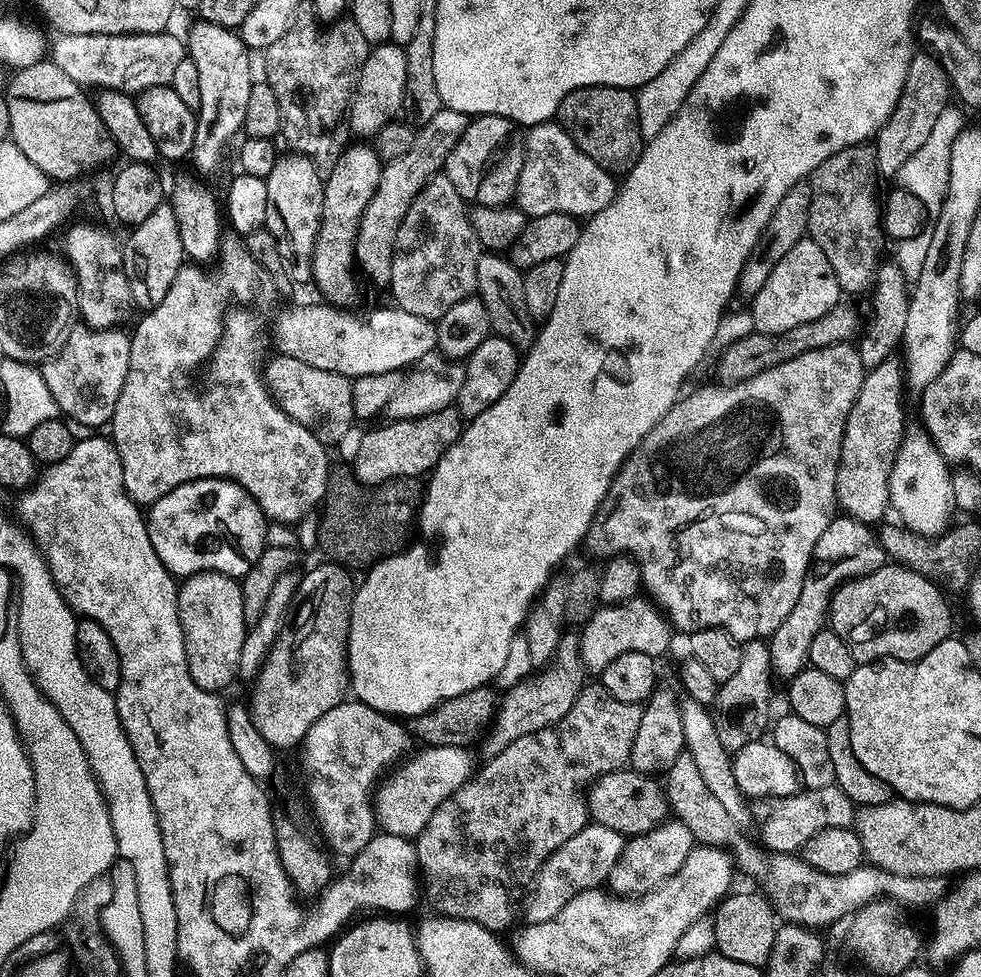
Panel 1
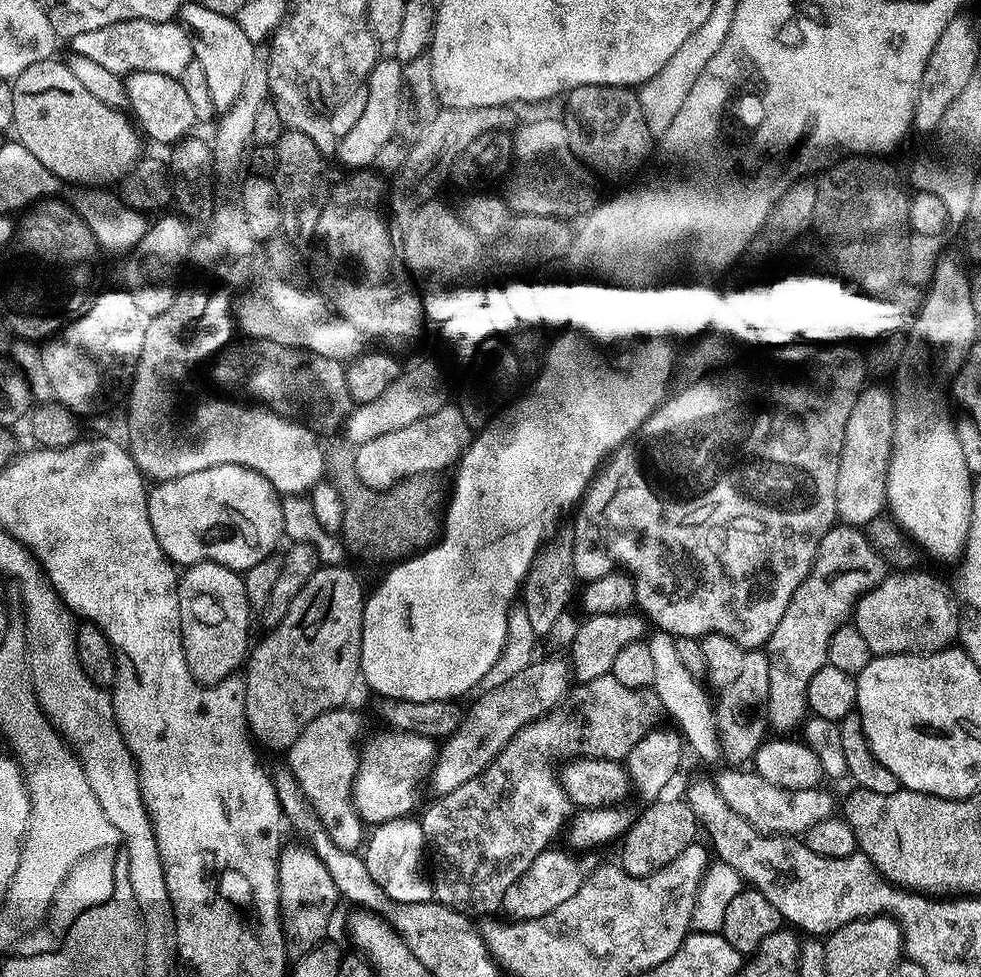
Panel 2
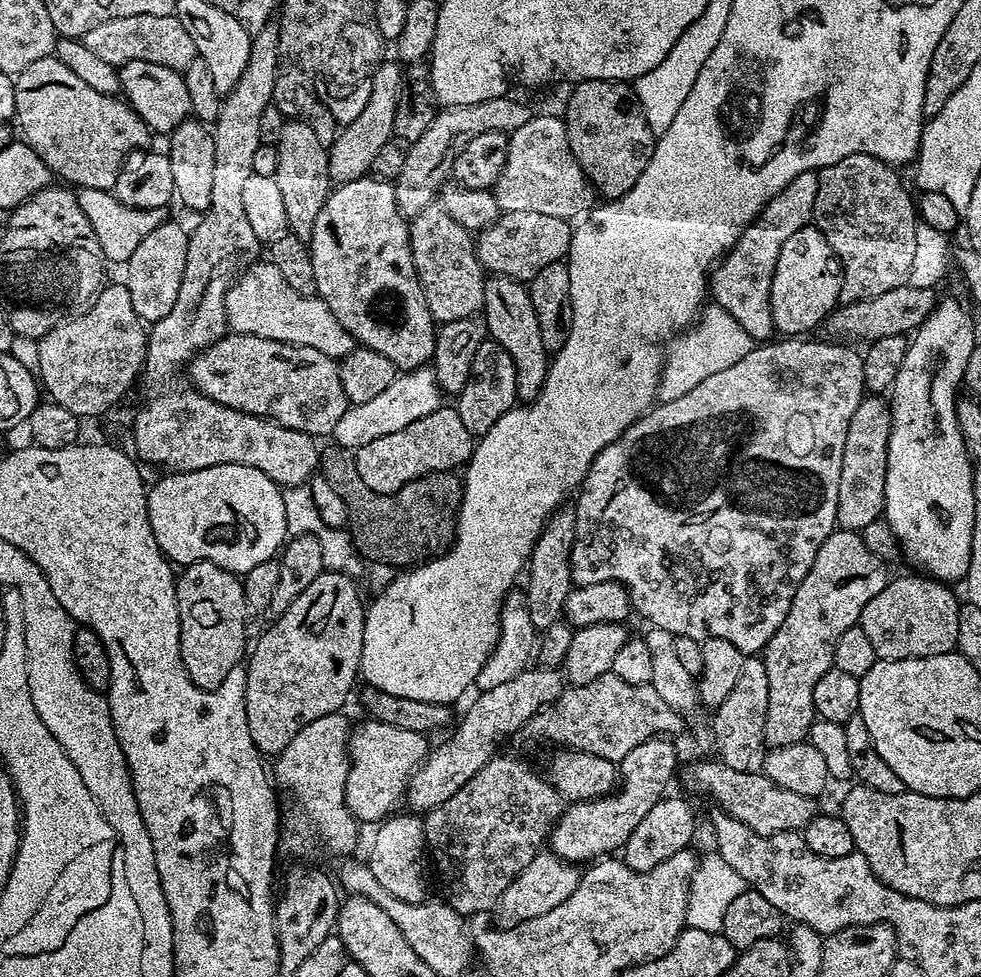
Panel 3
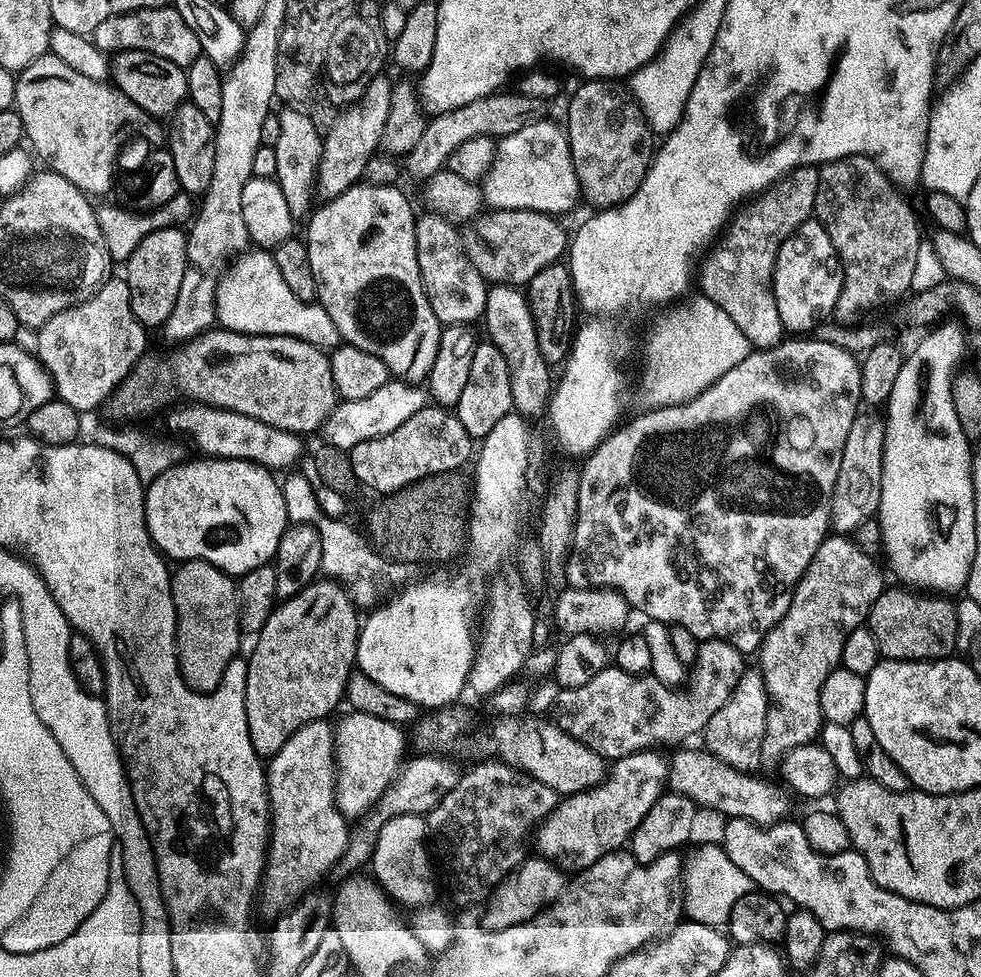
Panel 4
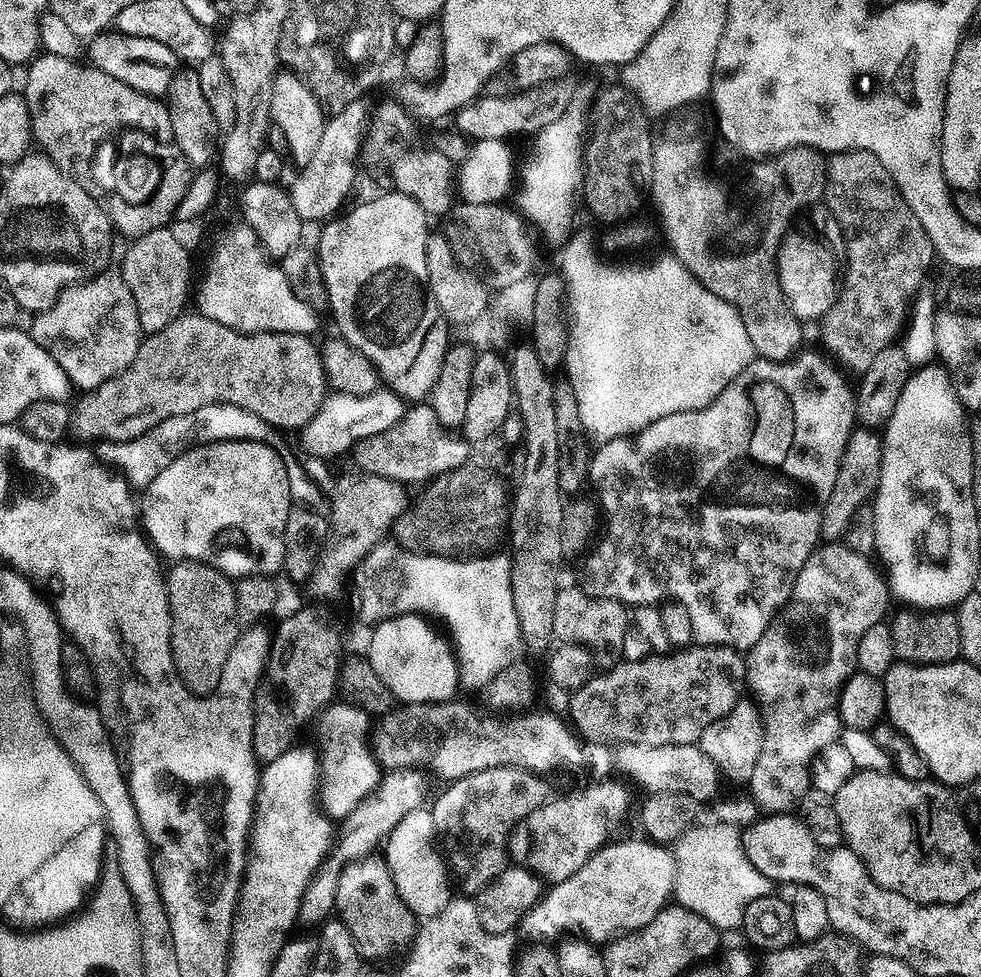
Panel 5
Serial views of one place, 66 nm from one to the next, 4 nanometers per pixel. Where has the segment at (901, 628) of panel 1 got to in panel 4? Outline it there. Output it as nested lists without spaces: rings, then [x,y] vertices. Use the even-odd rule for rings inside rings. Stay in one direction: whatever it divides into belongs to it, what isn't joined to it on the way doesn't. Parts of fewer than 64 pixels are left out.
[[[904,586],[895,587],[885,587],[868,611],[866,624],[876,636],[881,657],[885,660],[949,659],[956,652],[958,642],[955,603],[936,594],[921,594]]]

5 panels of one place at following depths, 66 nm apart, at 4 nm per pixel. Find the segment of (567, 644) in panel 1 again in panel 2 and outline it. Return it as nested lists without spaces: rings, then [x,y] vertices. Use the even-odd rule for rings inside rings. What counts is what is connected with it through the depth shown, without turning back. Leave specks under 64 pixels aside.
[[[552,655],[556,656],[548,656],[545,660],[533,659],[532,664],[526,666],[526,670],[518,670],[518,674],[514,674],[514,678],[502,682],[502,686],[481,691],[479,693],[481,696],[477,698],[476,702],[471,707],[467,707],[464,721],[460,723],[460,729],[439,745],[436,767],[430,777],[430,788],[433,788],[436,796],[450,794],[450,790],[458,790],[458,786],[462,786],[462,782],[470,782],[470,778],[482,774],[482,770],[486,770],[486,766],[490,766],[490,762],[494,762],[494,758],[507,746],[510,738],[514,738],[514,734],[518,734],[518,730],[522,730],[530,722],[547,716],[553,708],[560,707],[561,702],[570,691],[574,677],[571,663],[565,657],[564,660],[560,657],[563,655]]]

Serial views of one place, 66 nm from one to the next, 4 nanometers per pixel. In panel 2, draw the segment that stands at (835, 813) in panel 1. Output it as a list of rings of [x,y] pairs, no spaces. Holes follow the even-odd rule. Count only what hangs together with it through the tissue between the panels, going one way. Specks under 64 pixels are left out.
[[[736,766],[725,769],[721,776],[715,777],[716,789],[722,794],[722,798],[726,798],[726,806],[730,806],[734,814],[746,818],[750,826],[754,826],[754,830],[764,836],[803,837],[804,832],[810,830],[810,826],[826,822],[826,818],[830,818],[837,811],[838,800],[835,800],[824,786],[790,790],[766,782],[752,770],[741,770]]]

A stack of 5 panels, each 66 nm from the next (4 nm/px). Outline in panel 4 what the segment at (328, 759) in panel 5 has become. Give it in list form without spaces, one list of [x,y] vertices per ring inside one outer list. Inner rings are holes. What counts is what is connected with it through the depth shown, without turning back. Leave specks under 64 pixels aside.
[[[349,711],[347,715],[334,724],[336,805],[345,818],[360,818],[372,811],[396,779],[405,759],[406,736],[400,733],[401,725],[374,718],[374,714]]]

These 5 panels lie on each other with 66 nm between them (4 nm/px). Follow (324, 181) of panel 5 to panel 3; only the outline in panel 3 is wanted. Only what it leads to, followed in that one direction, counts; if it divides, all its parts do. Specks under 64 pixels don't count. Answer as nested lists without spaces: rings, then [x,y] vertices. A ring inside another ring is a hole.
[[[381,63],[372,76],[372,89],[366,106],[362,106],[362,112],[356,118],[347,121],[341,127],[344,129],[340,133],[335,133],[336,141],[328,148],[329,181],[342,185],[351,180],[361,179],[371,169],[379,151],[393,139],[396,108],[402,103],[402,68],[399,63],[396,64]]]

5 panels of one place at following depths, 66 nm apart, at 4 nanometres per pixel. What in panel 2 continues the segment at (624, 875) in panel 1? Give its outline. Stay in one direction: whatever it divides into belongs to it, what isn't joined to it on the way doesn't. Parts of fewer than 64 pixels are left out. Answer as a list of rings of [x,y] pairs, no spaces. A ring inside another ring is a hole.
[[[680,798],[664,799],[649,803],[649,808],[632,825],[629,823],[623,833],[624,845],[620,848],[618,864],[627,876],[653,876],[658,870],[662,870],[662,866],[674,862],[674,858],[678,858],[678,854],[682,854],[686,846],[697,843],[698,825],[687,803]]]

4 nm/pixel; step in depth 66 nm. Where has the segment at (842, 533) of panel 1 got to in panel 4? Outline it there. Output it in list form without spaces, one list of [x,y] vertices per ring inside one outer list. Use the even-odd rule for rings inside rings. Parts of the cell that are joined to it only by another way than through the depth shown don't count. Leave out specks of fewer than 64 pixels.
[[[844,534],[829,535],[822,542],[822,546],[818,546],[814,558],[810,558],[810,566],[792,592],[792,601],[786,614],[782,614],[779,622],[765,634],[764,641],[758,649],[758,667],[768,691],[768,713],[766,734],[762,738],[761,765],[779,765],[787,752],[803,744],[813,743],[819,737],[822,727],[822,682],[826,682],[833,670],[841,667],[842,646],[846,646],[846,638],[867,621],[868,611],[886,587],[884,576],[876,563],[873,557],[867,556],[856,545],[855,539]]]

